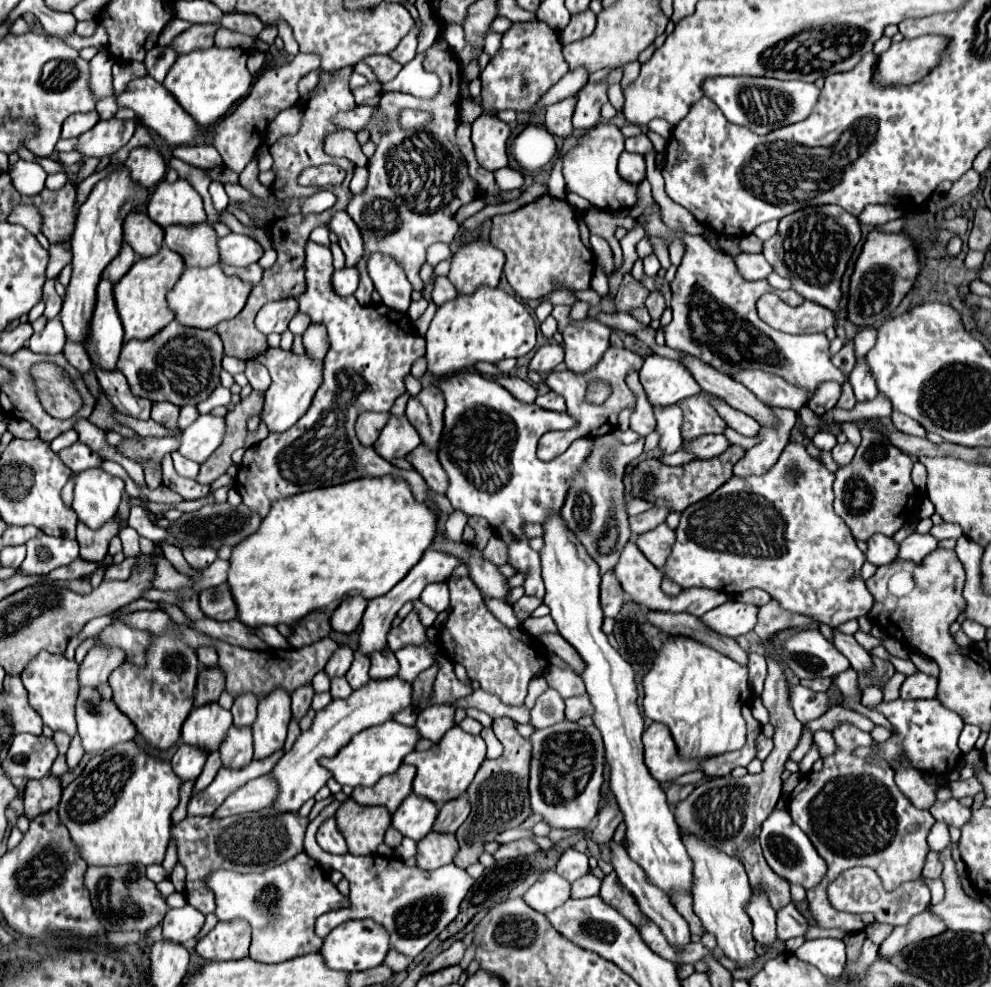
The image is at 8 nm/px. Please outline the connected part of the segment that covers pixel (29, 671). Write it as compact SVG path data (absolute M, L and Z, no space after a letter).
M40 653L34 663L30 663L22 671L22 681L28 689L32 707L40 713L44 725L48 725L52 731L64 731L66 735L76 735L76 721L74 721L74 703L78 697L78 663L72 659L66 659L64 655L50 655Z

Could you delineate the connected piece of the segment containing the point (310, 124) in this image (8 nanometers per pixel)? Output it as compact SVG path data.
M344 67L344 69L336 71L336 73L338 73L338 77L336 77L334 81L330 81L330 73L324 73L324 71L322 71L318 91L316 91L316 95L314 95L314 97L308 101L308 105L306 105L306 111L304 111L304 117L302 117L302 123L300 123L298 133L294 133L294 135L284 135L284 137L280 137L276 143L270 145L270 153L272 153L272 157L274 157L272 169L276 171L276 181L274 181L274 185L272 185L272 193L274 193L276 197L280 197L280 199L292 199L292 197L302 197L302 195L314 195L314 193L316 193L314 187L302 187L302 185L298 185L298 175L300 175L300 171L304 171L304 169L316 165L316 161L332 161L334 165L342 167L342 169L348 173L348 175L346 175L348 179L344 179L342 185L332 187L332 191L334 191L336 197L338 197L338 203L334 205L334 209L346 209L346 205L348 205L348 201L350 201L350 197L352 197L352 193L350 193L350 189L348 189L348 183L350 183L352 173L354 173L354 163L348 161L346 157L332 157L332 155L328 155L328 153L324 151L324 139L326 139L330 133L338 131L338 127L336 127L336 123L334 123L334 117L336 117L338 113L342 113L342 111L352 111L352 109L356 107L354 95L352 95L352 91L348 89L348 77L350 77L350 73L352 73L352 67Z

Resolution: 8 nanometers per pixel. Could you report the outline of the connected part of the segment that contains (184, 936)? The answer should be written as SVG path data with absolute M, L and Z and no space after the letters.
M184 905L182 909L170 909L162 921L162 939L184 945L198 935L202 925L204 915L192 905Z

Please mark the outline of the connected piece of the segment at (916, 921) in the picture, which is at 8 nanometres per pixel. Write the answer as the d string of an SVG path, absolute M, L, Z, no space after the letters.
M924 911L920 915L916 915L912 921L908 921L902 927L894 927L894 931L884 939L884 943L880 945L880 959L890 959L892 955L896 955L896 951L902 951L904 947L912 945L912 943L920 943L924 939L936 937L944 931L944 923L932 915L930 911Z

